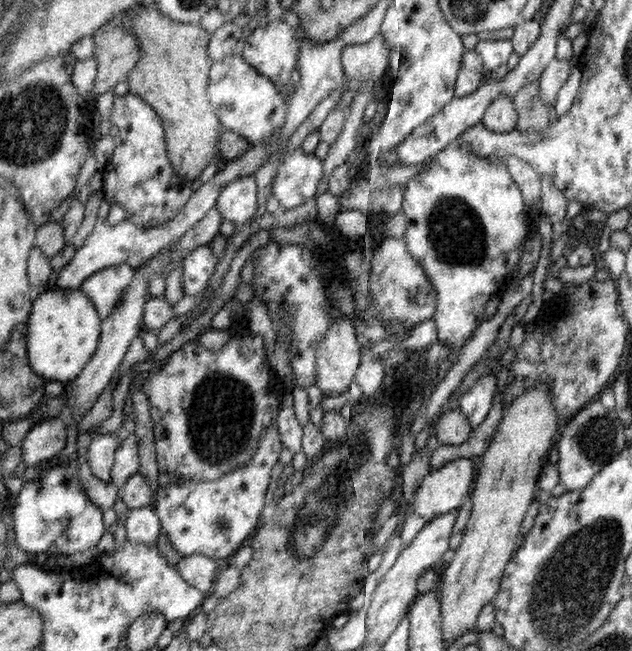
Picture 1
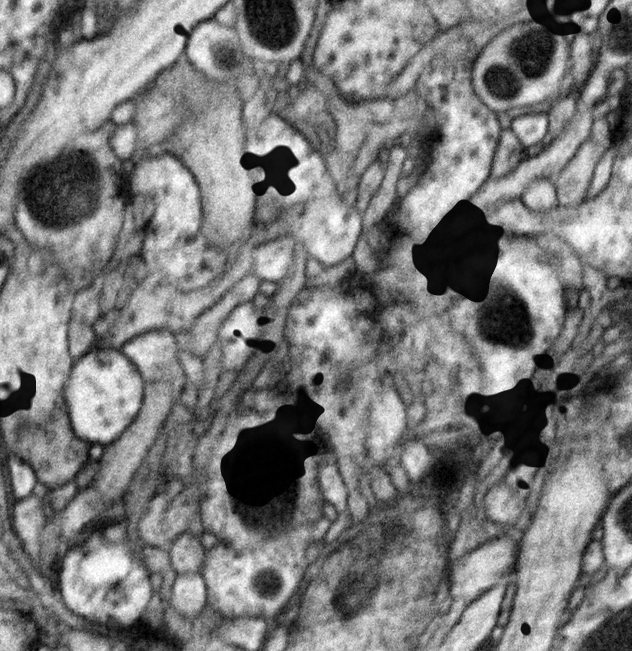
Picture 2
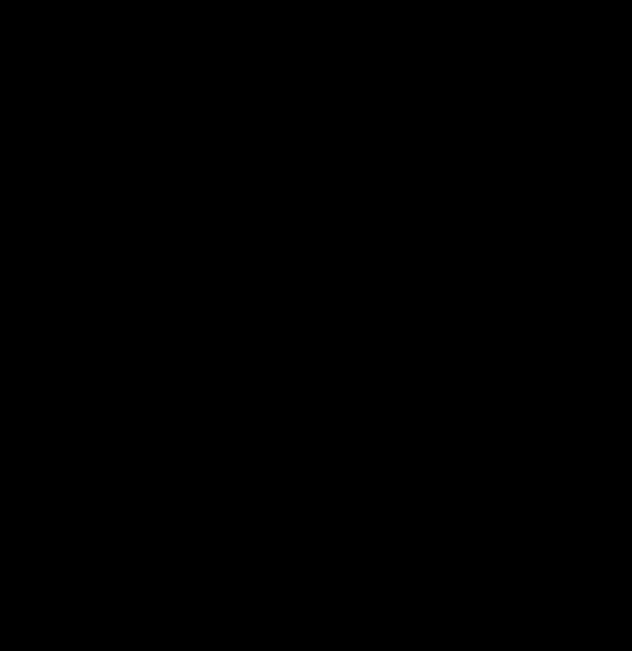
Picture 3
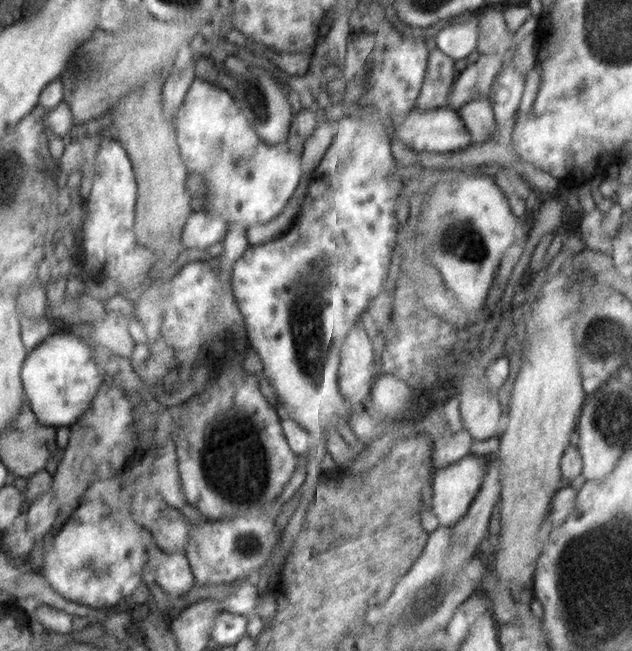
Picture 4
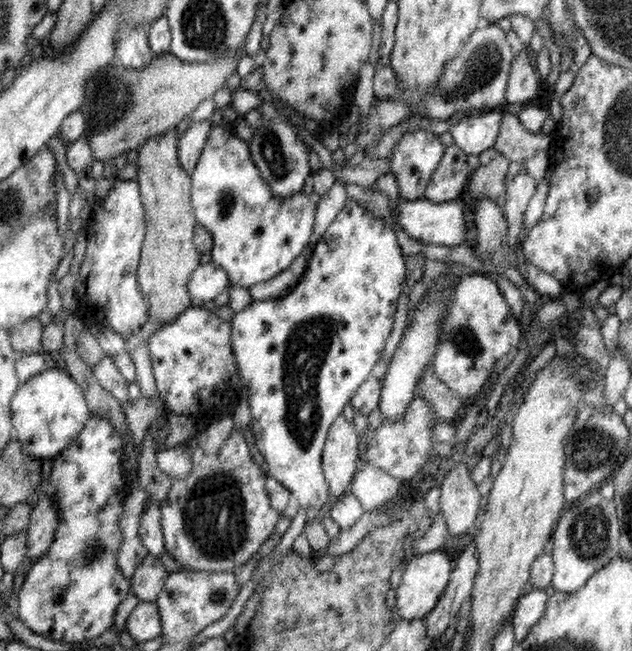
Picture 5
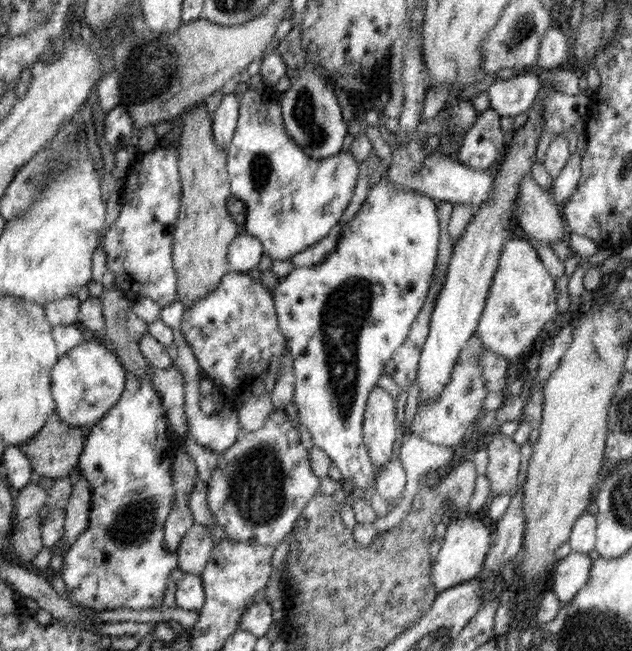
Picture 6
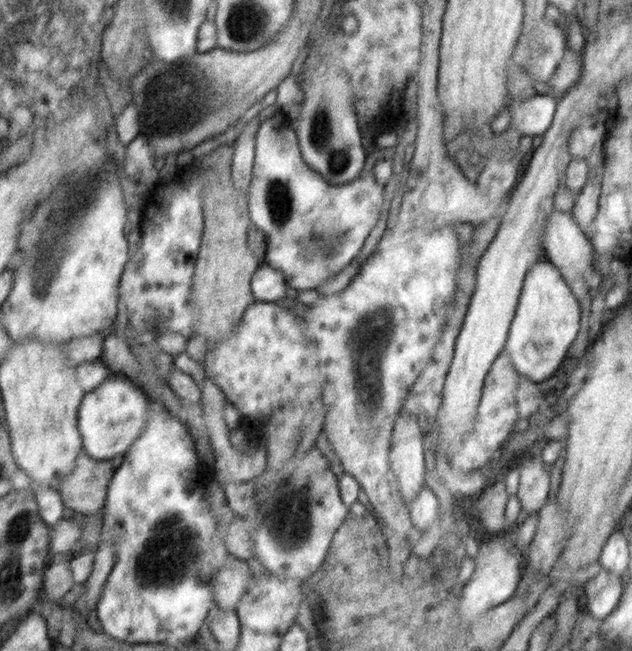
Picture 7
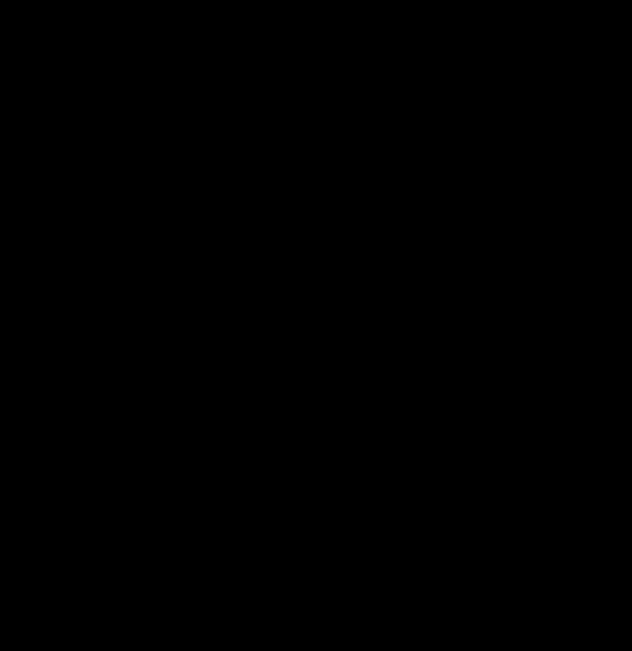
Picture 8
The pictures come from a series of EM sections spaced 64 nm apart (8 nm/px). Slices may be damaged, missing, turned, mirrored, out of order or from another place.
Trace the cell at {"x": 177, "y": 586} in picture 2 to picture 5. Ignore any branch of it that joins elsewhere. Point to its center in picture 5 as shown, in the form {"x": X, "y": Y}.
{"x": 145, "y": 624}

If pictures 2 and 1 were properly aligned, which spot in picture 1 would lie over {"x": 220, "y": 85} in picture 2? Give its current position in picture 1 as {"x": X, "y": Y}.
{"x": 184, "y": 25}

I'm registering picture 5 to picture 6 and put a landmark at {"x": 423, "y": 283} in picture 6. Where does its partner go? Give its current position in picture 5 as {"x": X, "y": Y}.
{"x": 384, "y": 319}

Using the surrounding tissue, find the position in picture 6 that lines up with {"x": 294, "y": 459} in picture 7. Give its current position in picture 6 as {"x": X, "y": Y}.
{"x": 265, "y": 431}

